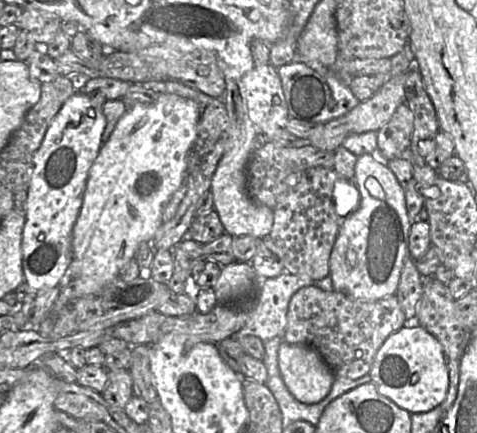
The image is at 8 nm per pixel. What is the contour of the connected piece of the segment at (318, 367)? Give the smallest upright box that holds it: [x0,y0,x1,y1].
[278,340,335,403]

